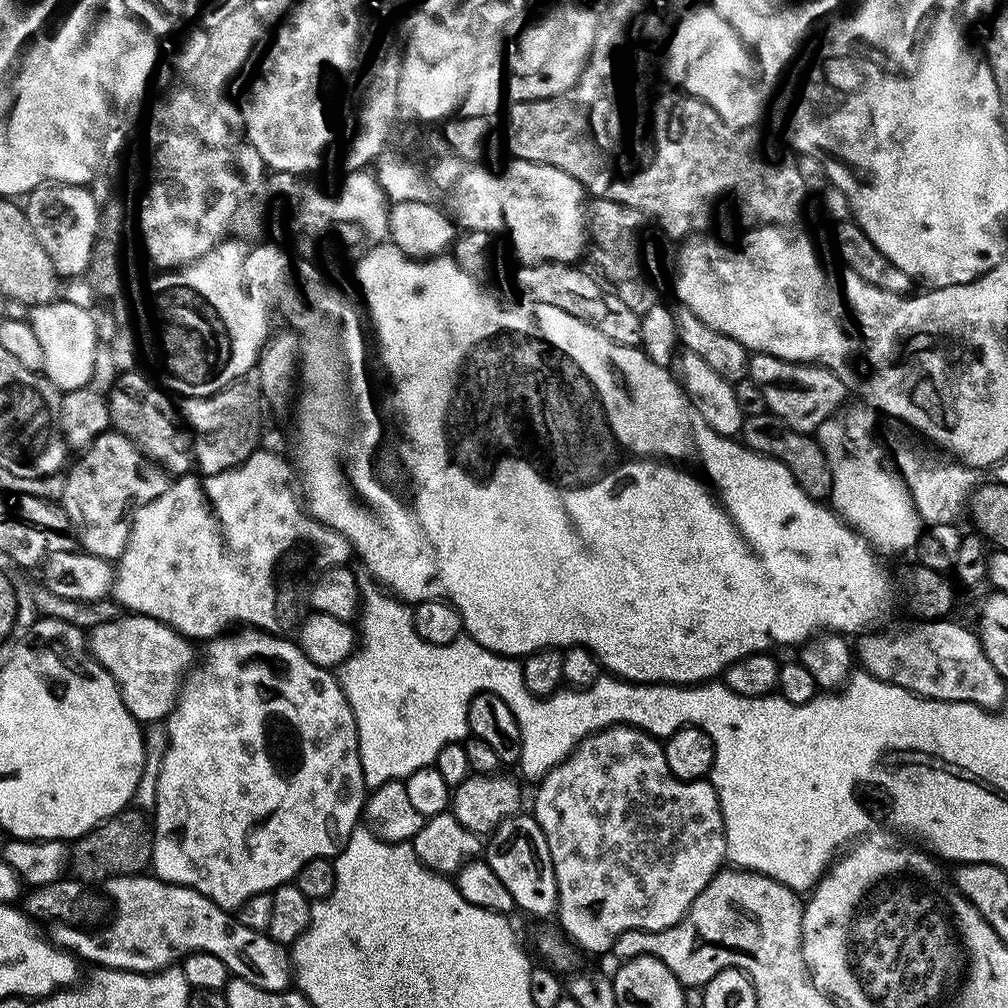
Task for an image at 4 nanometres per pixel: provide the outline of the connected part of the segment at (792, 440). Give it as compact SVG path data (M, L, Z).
M765 414L745 419L742 443L762 456L769 456L782 462L786 466L786 470L790 470L790 474L794 474L794 478L802 486L802 490L806 490L806 494L811 500L824 502L831 497L830 462L826 462L826 454L815 435L794 430L790 426L786 426L786 422L782 422L777 416Z

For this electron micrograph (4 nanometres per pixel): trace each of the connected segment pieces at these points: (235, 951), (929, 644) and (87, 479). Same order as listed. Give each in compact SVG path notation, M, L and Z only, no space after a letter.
M152 874L107 880L102 892L110 905L110 919L103 927L89 930L59 925L64 951L77 961L97 964L95 967L100 970L163 972L165 968L179 965L186 956L205 952L225 964L235 979L250 982L250 986L258 986L258 990L289 991L294 977L285 945L276 944L264 932L242 926L239 919L232 917L231 920L225 909L205 896L158 880Z
M952 618L920 622L909 632L868 630L855 641L854 656L859 667L874 678L900 686L926 700L953 700L995 710L1005 701L1006 682L990 666L975 631L955 624Z
M115 430L103 432L81 456L84 457L72 469L71 467L67 469L64 489L58 498L59 507L63 511L65 520L68 521L71 535L79 551L96 560L119 561L128 541L132 513L166 491L170 483L169 477L148 457L142 455L136 445L131 444L122 433Z

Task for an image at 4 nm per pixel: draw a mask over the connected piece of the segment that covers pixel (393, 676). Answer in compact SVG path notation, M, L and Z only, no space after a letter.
M371 587L365 592L363 589L358 596L356 651L338 669L340 689L354 716L362 774L369 789L391 780L403 781L414 774L414 770L431 768L443 748L461 743L469 735L468 707L473 696L497 696L510 706L510 714L514 714L518 722L520 741L524 743L523 756L534 756L534 752L556 752L556 748L570 750L570 690L543 698L532 696L530 690L526 690L519 659L494 654L471 638L461 638L446 646L434 646L418 638L412 608L387 591Z

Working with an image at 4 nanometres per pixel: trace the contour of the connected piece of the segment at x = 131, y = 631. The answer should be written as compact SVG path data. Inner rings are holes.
M124 614L121 620L116 619L110 618L87 633L87 651L90 653L91 659L95 660L105 672L108 672L112 681L116 683L116 689L120 692L125 710L137 724L147 726L163 721L176 704L176 698L180 695L180 685L183 684L184 677L193 667L193 641L189 640L187 636L173 631L172 628L166 627L165 624L150 619L149 616Z

